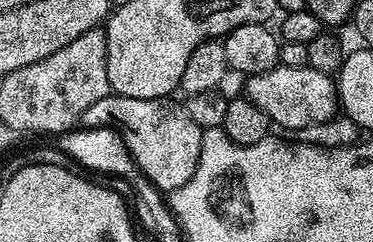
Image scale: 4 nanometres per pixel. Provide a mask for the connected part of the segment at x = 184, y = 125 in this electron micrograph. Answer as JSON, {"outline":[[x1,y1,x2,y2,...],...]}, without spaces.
{"outline":[[110,94,87,106,79,124,81,128,109,128,116,132,145,177,162,193,168,194,177,191,191,174,195,174,203,131,190,118,187,108,175,101,173,98,127,98]]}

